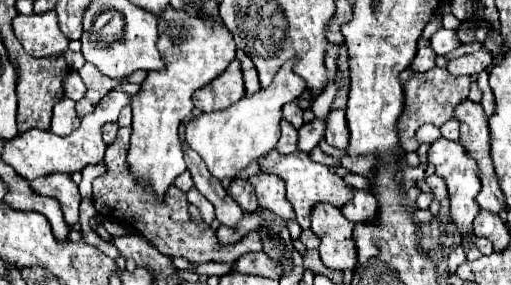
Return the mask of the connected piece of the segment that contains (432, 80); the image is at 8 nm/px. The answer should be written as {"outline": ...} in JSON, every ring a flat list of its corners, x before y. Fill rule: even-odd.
{"outline":[[435,66,433,70,425,74,415,74,411,80,405,82,405,110,399,118,397,130,399,130,399,140,401,148,405,152,415,152,419,148,419,142,415,140,415,130,427,122,441,126,447,120,455,120,455,108,467,100,469,96,469,78,453,78,445,68]]}

